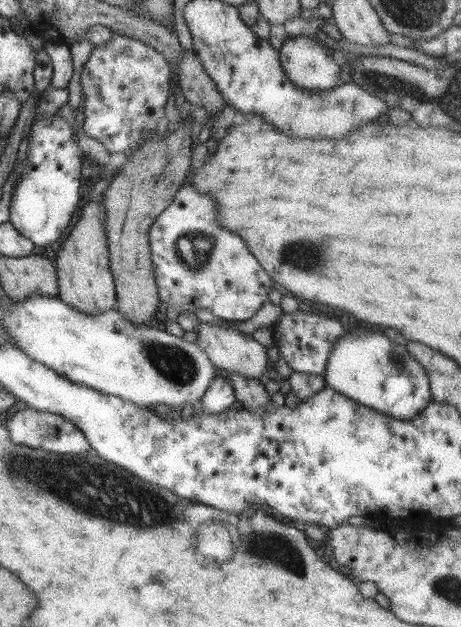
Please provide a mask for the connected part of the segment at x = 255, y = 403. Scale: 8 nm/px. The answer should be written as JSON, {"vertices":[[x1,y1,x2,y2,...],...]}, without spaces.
{"vertices":[[220,372,233,387,240,408,248,411,264,409,271,404,270,395,265,391,263,381,247,378,237,373]]}

